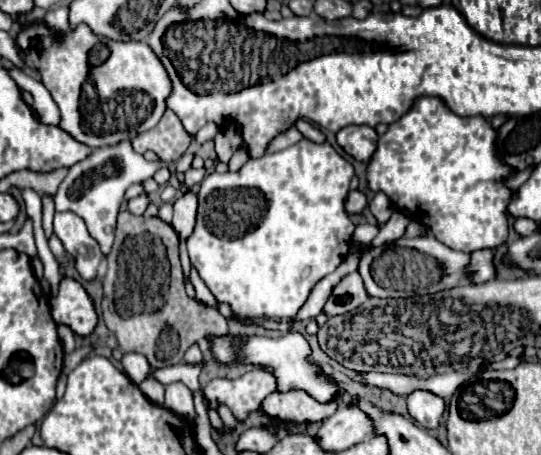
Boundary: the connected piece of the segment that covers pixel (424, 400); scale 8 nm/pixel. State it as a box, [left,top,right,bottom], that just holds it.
[406,389,444,429]

